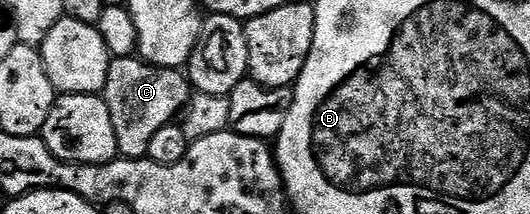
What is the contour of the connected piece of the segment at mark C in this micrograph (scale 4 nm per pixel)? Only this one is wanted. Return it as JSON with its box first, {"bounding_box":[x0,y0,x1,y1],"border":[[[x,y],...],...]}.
{"bounding_box":[103,55,191,160],"border":[[[136,55],[119,56],[109,61],[103,99],[115,126],[118,153],[126,160],[148,157],[151,137],[174,123],[191,99],[191,85],[184,71],[160,68]]]}

